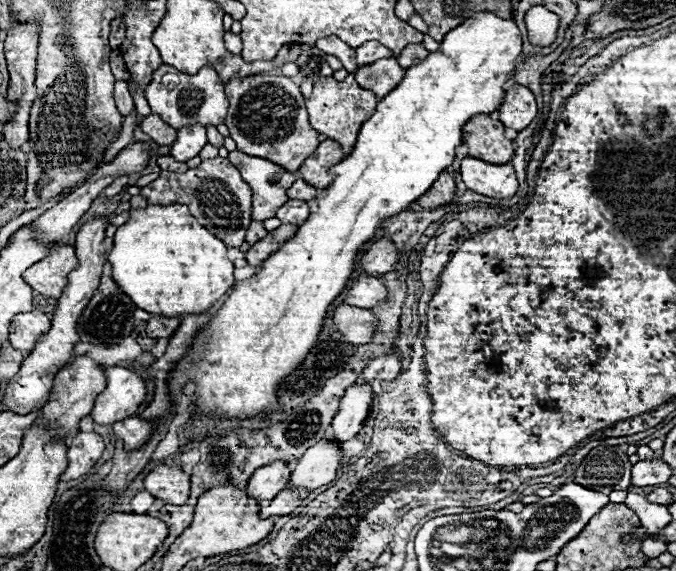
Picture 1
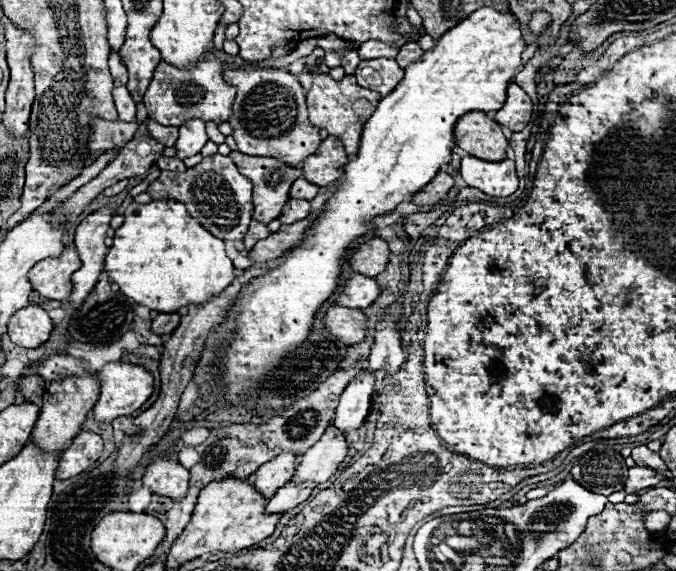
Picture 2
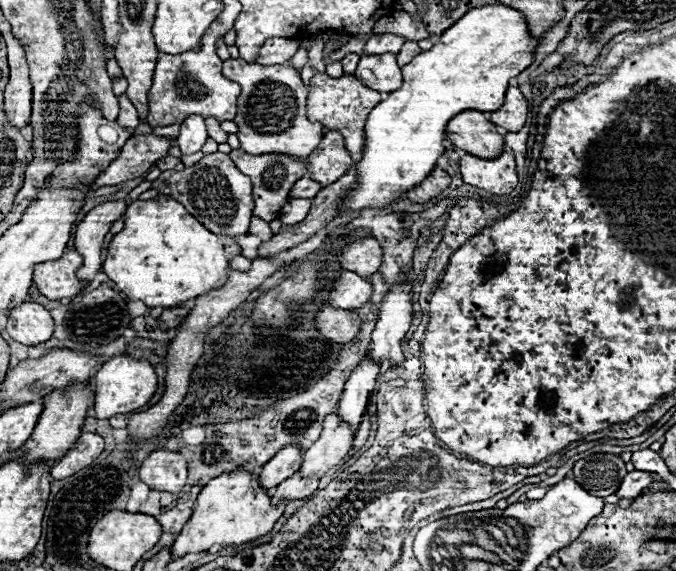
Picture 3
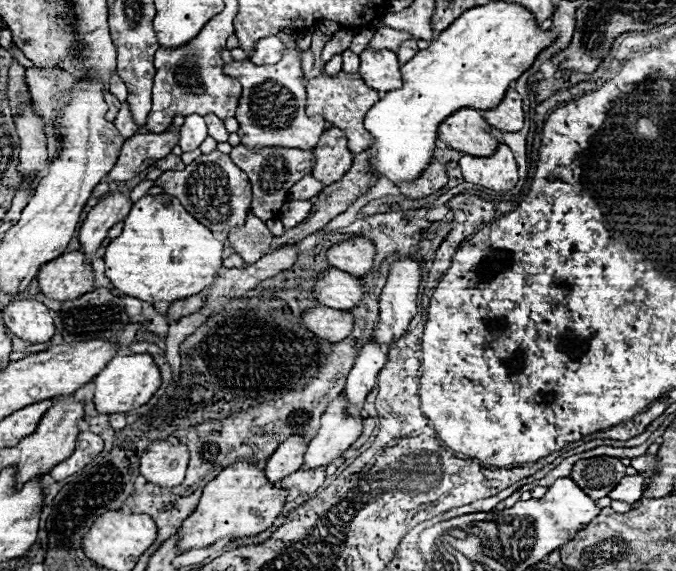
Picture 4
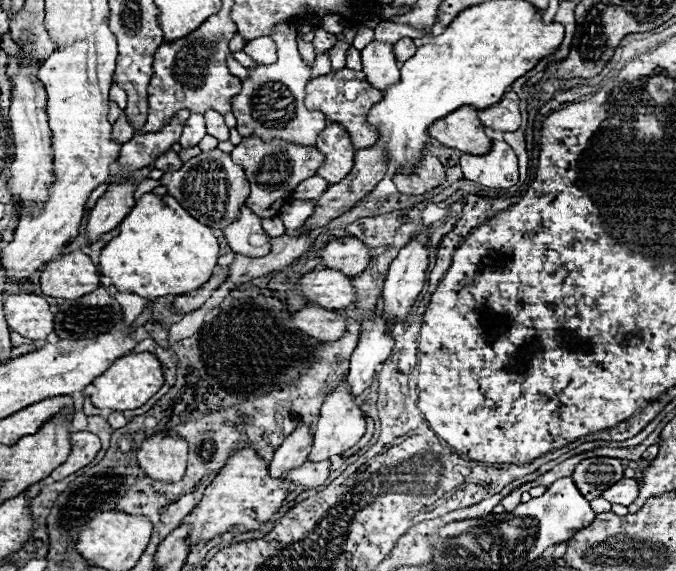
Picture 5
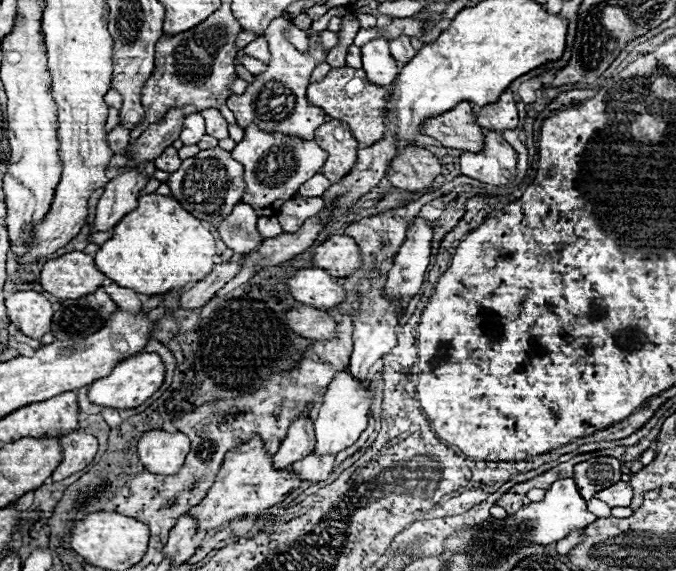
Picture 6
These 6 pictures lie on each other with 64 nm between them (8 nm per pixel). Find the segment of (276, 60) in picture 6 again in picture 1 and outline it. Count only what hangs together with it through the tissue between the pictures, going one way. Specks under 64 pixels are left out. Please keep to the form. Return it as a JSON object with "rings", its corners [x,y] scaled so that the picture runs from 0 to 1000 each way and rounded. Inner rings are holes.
{"rings":[[[402,130],[346,137],[337,144],[334,161],[340,179],[334,221],[355,266],[402,280],[423,301],[438,301],[473,252],[470,231],[456,217],[456,196],[444,154],[432,137]]]}

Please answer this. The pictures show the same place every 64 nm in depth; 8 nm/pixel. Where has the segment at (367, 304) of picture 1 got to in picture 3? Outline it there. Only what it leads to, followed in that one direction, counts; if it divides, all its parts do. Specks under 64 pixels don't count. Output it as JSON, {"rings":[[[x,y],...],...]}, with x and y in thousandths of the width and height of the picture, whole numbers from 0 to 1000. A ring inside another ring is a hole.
{"rings":[[[506,476],[506,483],[491,494],[491,511],[485,532],[494,539],[527,543],[536,539],[550,522],[550,497],[541,487],[533,487],[524,476]]]}

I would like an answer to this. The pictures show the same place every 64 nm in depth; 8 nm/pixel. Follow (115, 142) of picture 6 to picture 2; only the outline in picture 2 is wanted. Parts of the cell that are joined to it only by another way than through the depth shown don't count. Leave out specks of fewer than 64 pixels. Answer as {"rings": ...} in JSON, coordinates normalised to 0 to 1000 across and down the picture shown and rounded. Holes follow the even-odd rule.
{"rings":[[[186,151],[169,154],[169,179],[172,179],[175,203],[180,214],[198,214],[201,210],[201,179],[192,172]]]}

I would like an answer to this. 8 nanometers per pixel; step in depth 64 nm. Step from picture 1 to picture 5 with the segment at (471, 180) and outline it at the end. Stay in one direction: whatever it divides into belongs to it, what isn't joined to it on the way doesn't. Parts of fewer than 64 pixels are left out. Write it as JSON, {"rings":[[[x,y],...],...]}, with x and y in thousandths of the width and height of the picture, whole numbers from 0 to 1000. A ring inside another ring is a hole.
{"rings":[[[740,245],[728,249],[728,263],[716,273],[683,270],[680,291],[689,315],[722,329],[757,329],[766,319],[766,280],[760,263]]]}

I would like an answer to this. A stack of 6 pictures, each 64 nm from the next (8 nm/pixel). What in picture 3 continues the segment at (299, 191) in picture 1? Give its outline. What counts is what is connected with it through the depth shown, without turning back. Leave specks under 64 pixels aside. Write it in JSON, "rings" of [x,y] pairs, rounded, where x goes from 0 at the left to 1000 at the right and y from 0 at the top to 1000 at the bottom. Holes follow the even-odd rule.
{"rings":[[[450,308],[450,312],[444,312],[435,326],[432,326],[432,333],[429,333],[429,347],[462,347],[462,343],[467,343],[467,336],[473,336],[473,322],[470,319],[464,319],[462,312],[456,312],[456,308]]]}

